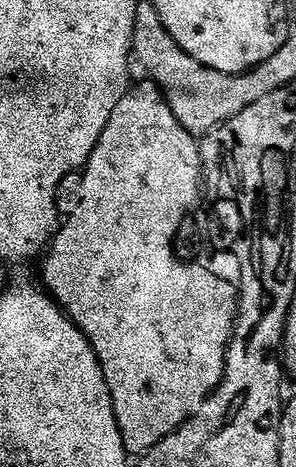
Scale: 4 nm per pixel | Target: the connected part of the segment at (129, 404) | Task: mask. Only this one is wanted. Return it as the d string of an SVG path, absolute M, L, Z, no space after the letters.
M155 83L147 84L133 84L122 99L122 103L118 103L118 107L114 107L114 111L110 115L110 123L106 123L106 131L102 133L98 147L94 147L92 157L83 170L85 199L82 201L81 210L77 214L69 216L63 222L62 228L56 236L52 238L52 244L43 258L43 261L45 260L44 281L42 280L43 288L51 293L53 299L67 313L68 318L83 331L86 339L94 347L110 387L120 430L123 433L128 433L128 445L132 449L148 448L148 445L156 441L157 437L180 429L189 419L200 412L200 409L208 402L208 398L216 392L216 388L224 380L225 342L228 341L229 328L232 326L232 289L220 281L215 281L212 277L199 274L198 271L180 269L180 265L176 265L176 261L172 261L172 253L168 253L168 241L172 241L172 233L176 230L176 221L180 221L180 213L184 213L184 209L188 209L188 201L192 201L192 196L196 194L198 188L201 142L193 137L190 131L186 131L186 127L182 127L182 123L178 123L174 111L170 111L170 107L166 103L160 86Z

